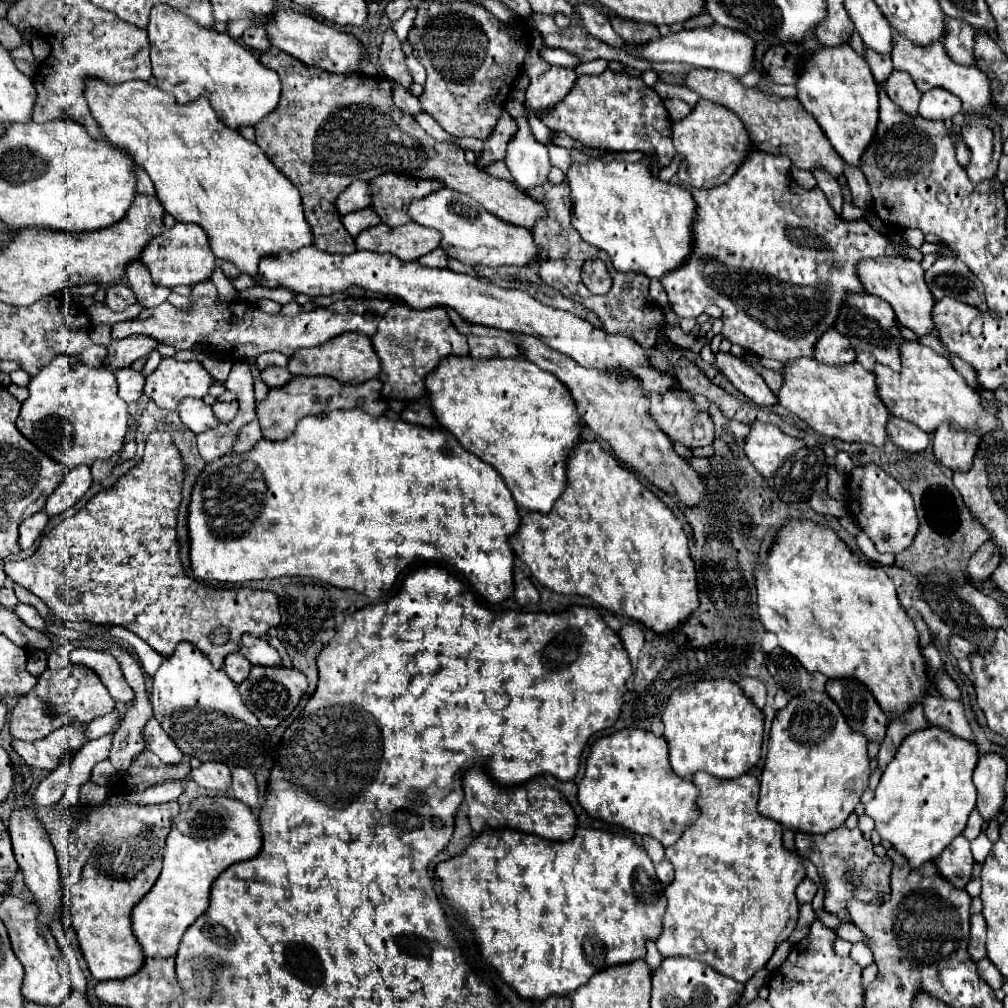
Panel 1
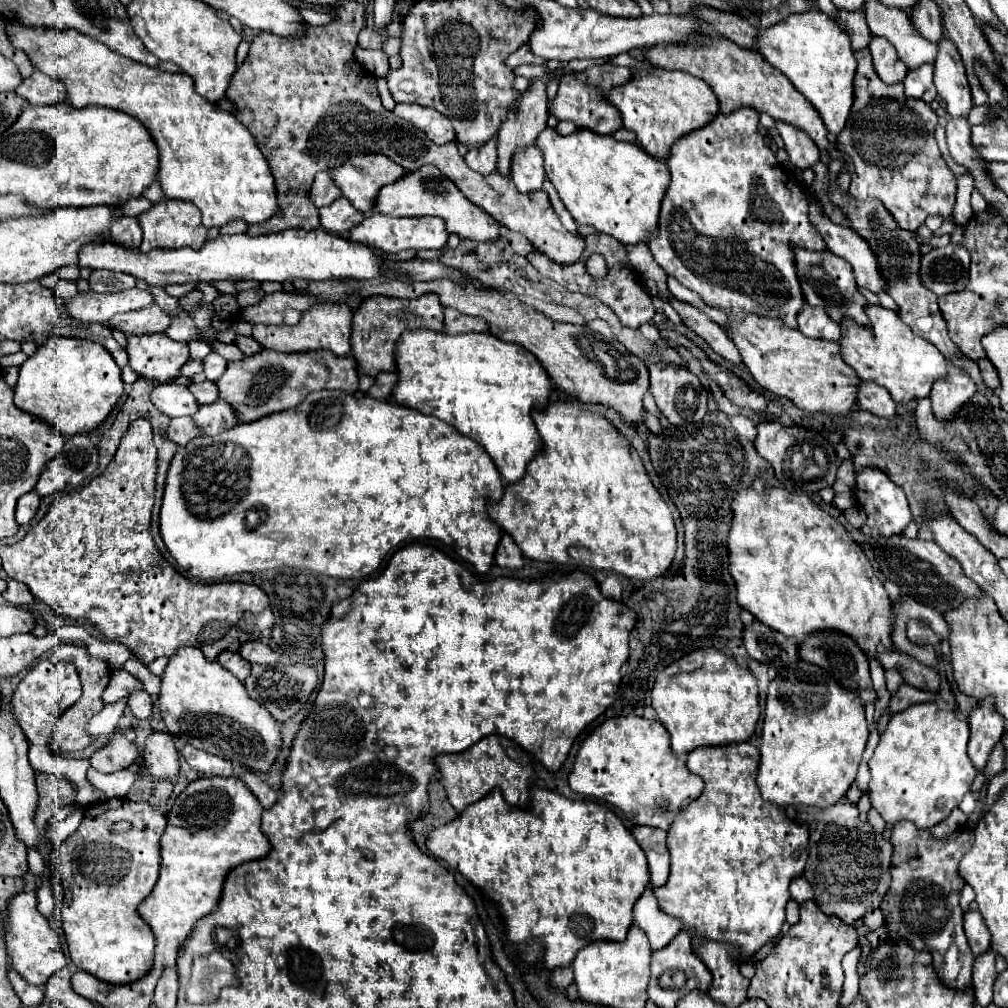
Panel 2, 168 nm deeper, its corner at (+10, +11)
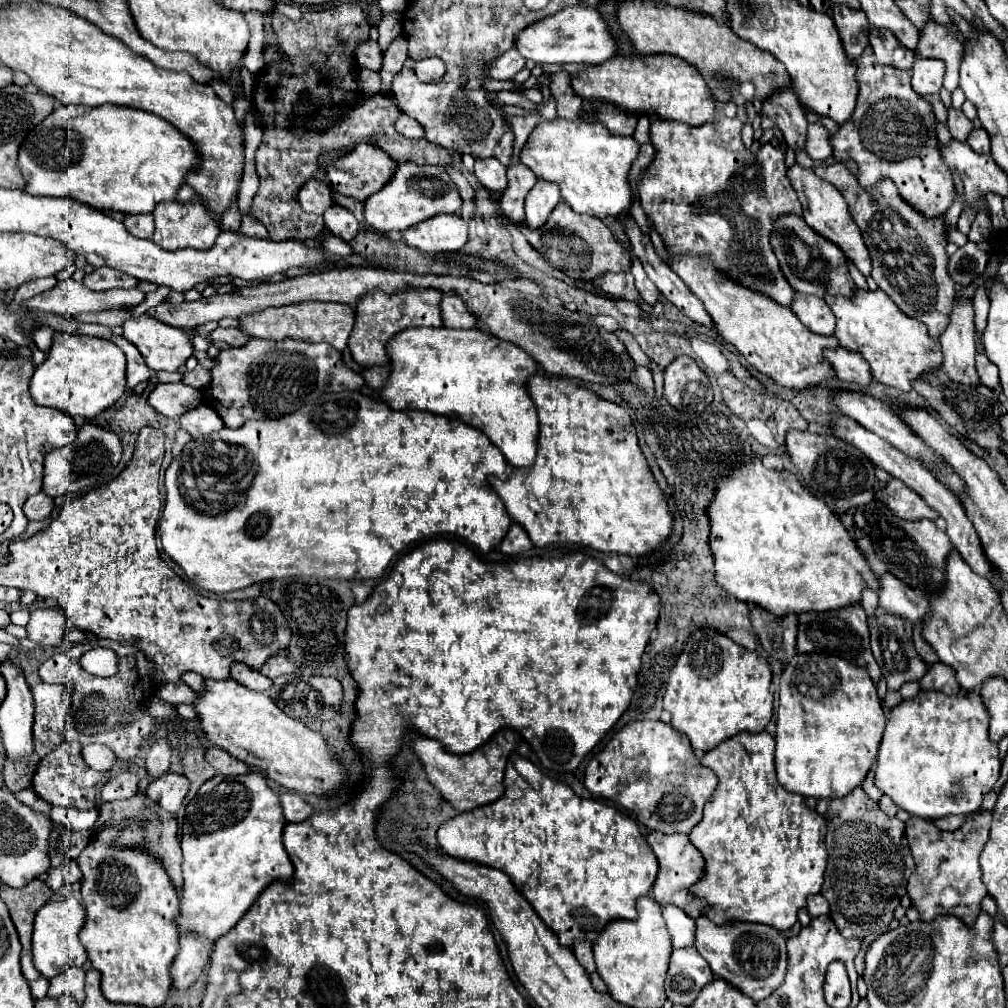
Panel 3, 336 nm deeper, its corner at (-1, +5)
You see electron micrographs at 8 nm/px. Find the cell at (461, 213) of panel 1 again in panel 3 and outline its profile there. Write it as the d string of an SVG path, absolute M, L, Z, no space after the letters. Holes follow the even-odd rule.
M415 162L399 164L389 184L385 184L377 194L371 194L363 204L365 222L379 232L401 232L417 222L423 222L435 214L449 212L455 214L461 208L461 196L455 182L449 178L441 166L417 166Z

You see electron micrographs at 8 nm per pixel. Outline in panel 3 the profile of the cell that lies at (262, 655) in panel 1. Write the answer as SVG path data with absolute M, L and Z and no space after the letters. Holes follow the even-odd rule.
M271 656L267 662L265 662L265 666L261 668L261 674L265 674L265 676L269 676L269 678L277 678L277 676L281 676L281 674L293 674L297 670L297 664L293 664L291 660L287 660L287 658L283 658L283 656Z

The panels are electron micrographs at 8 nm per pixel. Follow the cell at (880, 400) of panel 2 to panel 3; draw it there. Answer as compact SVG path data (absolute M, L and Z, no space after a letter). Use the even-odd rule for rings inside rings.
M837 346L837 350L825 350L825 358L841 380L855 382L861 386L861 390L867 388L871 380L871 370L865 358L861 358L861 354L845 350L843 346Z

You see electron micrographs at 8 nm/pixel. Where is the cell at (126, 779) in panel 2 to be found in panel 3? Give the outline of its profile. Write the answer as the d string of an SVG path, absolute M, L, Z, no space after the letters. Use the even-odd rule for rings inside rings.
M167 772L165 776L151 782L147 788L147 796L171 814L179 810L187 792L189 792L189 780L183 774L175 772Z

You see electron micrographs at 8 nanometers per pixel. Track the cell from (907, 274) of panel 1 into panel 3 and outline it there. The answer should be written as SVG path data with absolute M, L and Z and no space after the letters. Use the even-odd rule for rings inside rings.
M793 164L791 168L787 168L787 178L793 186L793 190L797 190L797 196L799 196L799 202L803 206L803 218L805 222L817 230L821 236L829 238L831 242L835 242L849 260L855 262L855 266L863 272L863 276L869 276L871 274L871 258L865 250L865 244L863 244L863 238L861 238L861 232L857 230L857 224L853 222L847 206L845 206L845 200L841 196L841 192L831 186L829 182L821 180L815 176L813 168L803 168L801 164Z

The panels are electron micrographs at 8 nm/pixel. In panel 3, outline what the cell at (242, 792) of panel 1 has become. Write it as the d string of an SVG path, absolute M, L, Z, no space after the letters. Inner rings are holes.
M285 792L281 794L281 806L285 810L285 816L287 820L291 822L301 822L301 820L307 820L315 810L311 804L307 804L299 794L295 792Z

